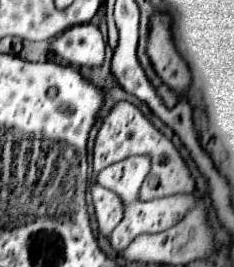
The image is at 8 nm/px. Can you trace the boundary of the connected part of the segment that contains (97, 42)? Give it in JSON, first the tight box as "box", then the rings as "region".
{"box":[49,26,105,68],"region":[[[71,26],[49,50],[75,68],[99,68],[105,60],[105,40],[97,26]]]}

